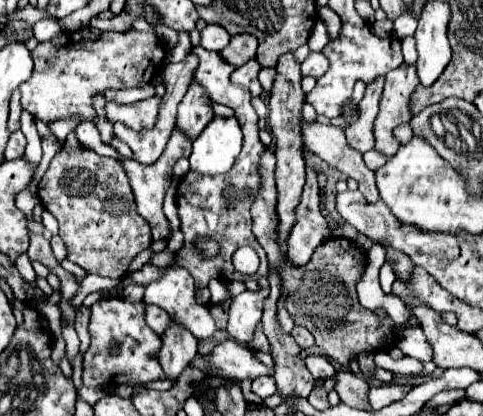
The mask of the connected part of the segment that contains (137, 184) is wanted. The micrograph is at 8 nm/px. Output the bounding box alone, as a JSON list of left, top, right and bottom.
[121,130,191,240]

